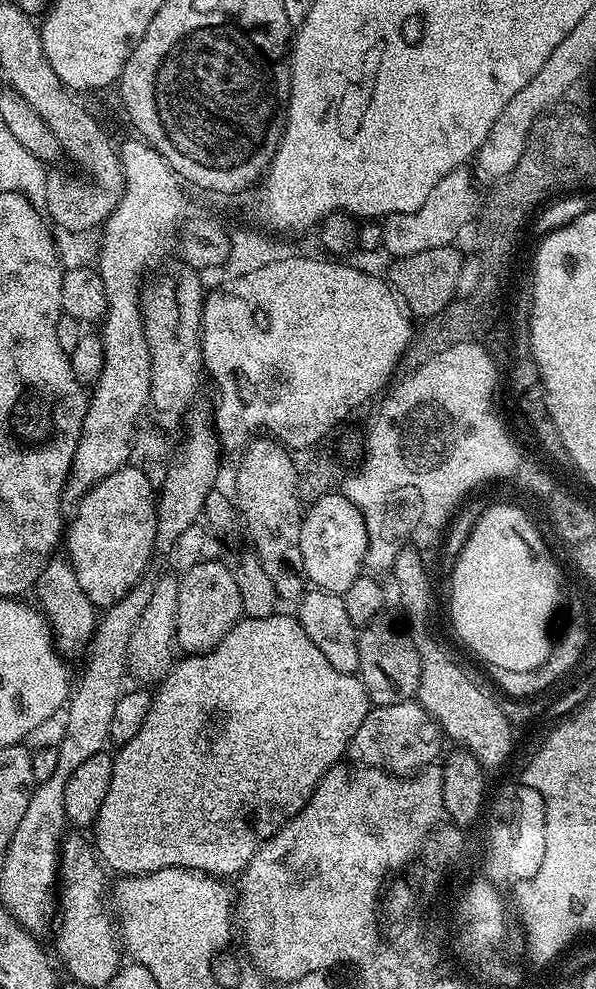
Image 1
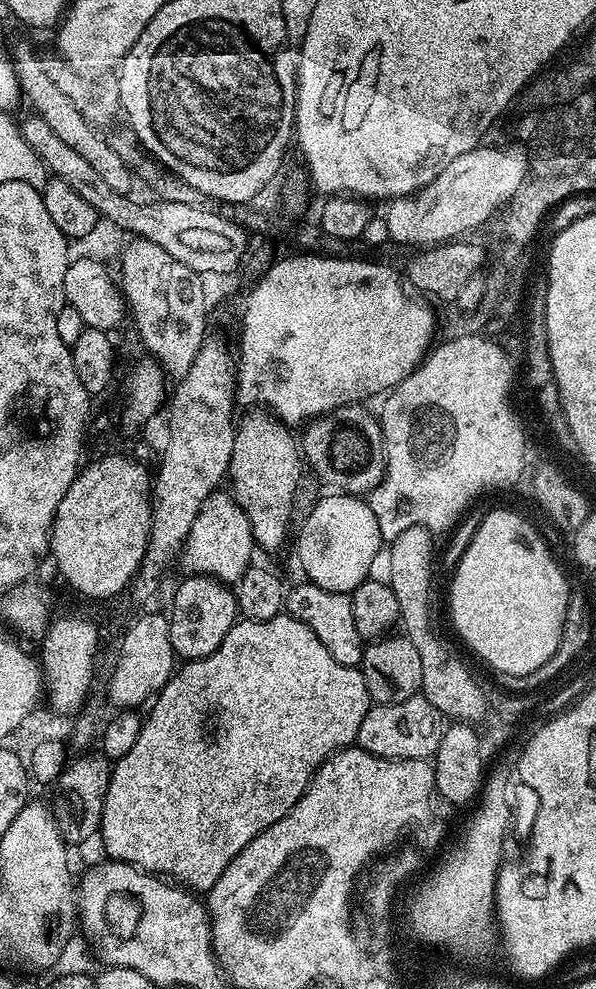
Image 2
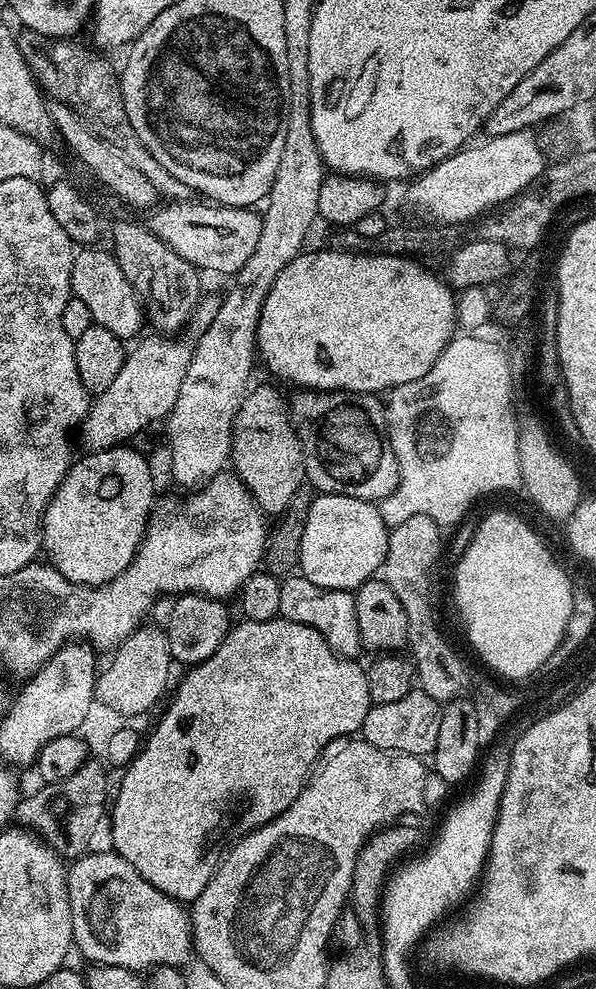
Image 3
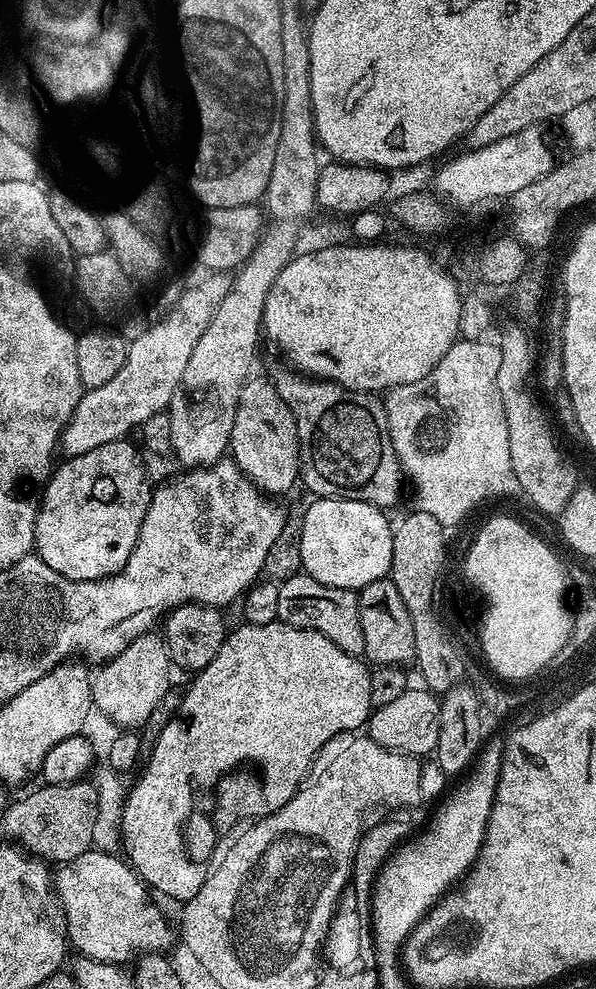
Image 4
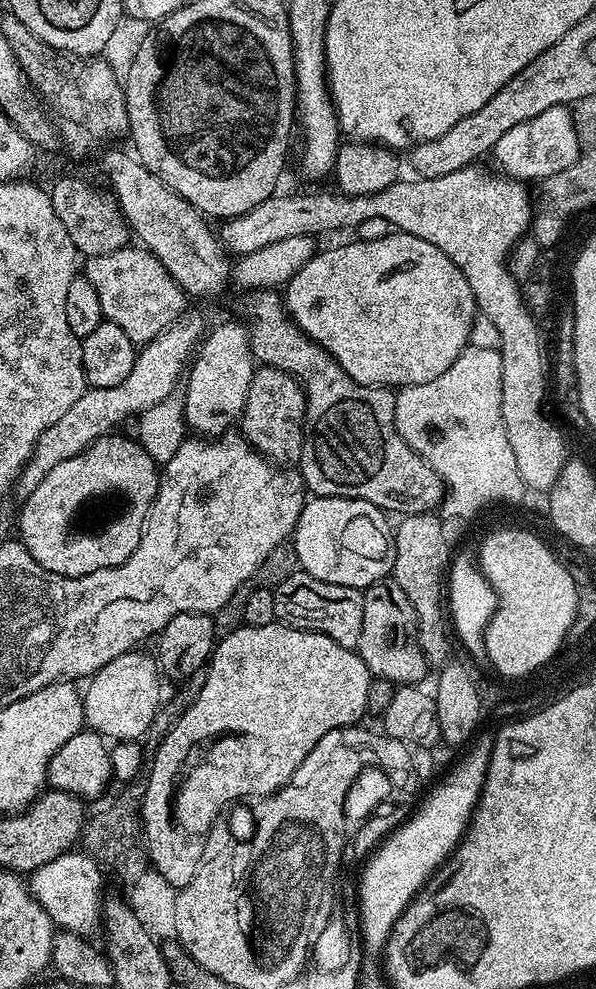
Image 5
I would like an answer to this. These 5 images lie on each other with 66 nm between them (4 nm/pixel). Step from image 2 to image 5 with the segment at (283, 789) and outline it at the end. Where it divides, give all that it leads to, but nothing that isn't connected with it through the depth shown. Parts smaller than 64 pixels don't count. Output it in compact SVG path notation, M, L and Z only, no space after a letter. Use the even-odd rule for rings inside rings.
M279 622L266 626L243 626L225 635L213 647L207 667L209 673L206 686L202 687L197 700L172 724L165 740L158 746L143 802L143 823L147 825L146 845L151 863L166 874L169 883L177 890L185 888L192 879L168 865L168 860L173 860L174 857L168 853L166 846L168 828L164 824L164 811L168 804L168 788L172 788L176 764L180 764L184 752L188 752L188 748L192 748L196 740L212 736L212 732L244 728L247 732L259 730L261 734L267 734L270 742L274 742L274 746L282 754L284 765L297 766L306 759L310 750L314 750L314 746L318 746L318 742L322 742L322 738L326 738L326 734L330 734L330 730L348 728L362 721L360 719L368 712L368 695L374 679L359 651L338 646L338 642L334 642L334 638L326 638L326 634L291 628L288 624Z

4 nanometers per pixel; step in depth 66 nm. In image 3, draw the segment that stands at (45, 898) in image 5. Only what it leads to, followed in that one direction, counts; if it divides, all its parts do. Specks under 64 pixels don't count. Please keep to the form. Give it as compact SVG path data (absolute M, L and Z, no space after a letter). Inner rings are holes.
M114 850L108 853L92 853L73 859L67 865L68 897L72 915L72 942L75 951L81 952L92 964L122 966L133 970L151 970L159 965L184 966L188 955L193 955L192 922L190 912L178 900L164 896L130 862L126 862Z

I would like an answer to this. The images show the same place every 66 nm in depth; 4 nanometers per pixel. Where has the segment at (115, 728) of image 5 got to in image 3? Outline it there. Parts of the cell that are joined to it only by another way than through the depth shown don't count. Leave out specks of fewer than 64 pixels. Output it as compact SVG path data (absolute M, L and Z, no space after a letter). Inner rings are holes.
M141 626L132 631L111 653L112 661L105 666L104 672L102 668L96 678L95 699L118 710L126 718L140 716L159 702L168 684L168 675L174 669L167 631L163 627L148 627Z

